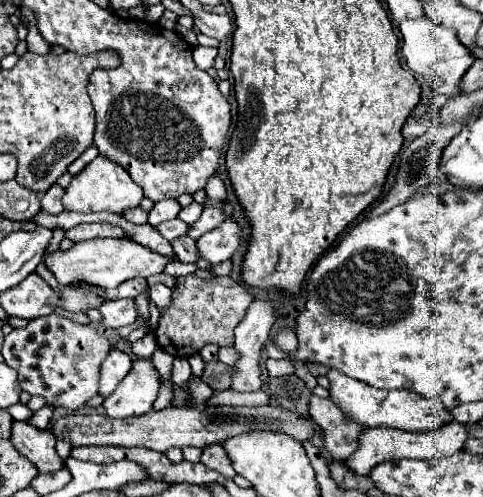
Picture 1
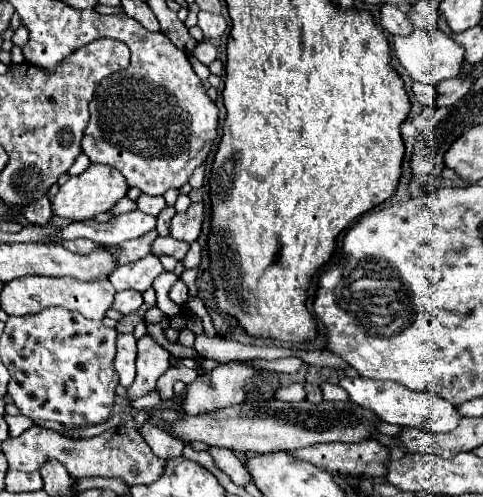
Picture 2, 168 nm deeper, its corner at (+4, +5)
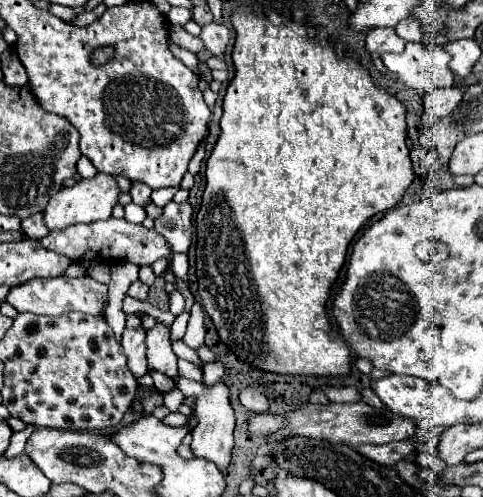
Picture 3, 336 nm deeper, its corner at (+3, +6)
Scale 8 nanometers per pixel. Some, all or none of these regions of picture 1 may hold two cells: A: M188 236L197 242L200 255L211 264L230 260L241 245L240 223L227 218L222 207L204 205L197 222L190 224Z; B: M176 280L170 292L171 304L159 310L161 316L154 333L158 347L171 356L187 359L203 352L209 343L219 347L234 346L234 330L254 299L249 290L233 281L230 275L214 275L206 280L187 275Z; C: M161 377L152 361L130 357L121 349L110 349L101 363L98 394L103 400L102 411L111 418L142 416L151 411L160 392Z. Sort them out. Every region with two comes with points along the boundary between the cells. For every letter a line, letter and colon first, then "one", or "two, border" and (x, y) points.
A: two, border (227, 219), (211, 229), (195, 240)
B: one
C: two, border (134, 358), (131, 362), (130, 370), (116, 385), (114, 390), (104, 398)

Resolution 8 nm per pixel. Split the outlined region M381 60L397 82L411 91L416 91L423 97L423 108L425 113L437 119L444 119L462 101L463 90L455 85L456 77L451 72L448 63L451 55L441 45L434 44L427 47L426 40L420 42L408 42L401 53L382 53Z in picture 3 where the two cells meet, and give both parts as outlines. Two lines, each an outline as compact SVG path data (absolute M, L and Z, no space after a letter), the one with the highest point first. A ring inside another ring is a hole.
M426 40L420 42L408 42L401 53L382 53L381 60L397 82L411 91L416 91L418 95L432 92L436 88L443 88L455 85L456 77L451 72L448 63L451 55L441 45L434 44L433 47L427 47Z
M457 85L436 88L432 92L425 93L423 97L423 108L425 113L437 119L444 119L462 101L463 90Z

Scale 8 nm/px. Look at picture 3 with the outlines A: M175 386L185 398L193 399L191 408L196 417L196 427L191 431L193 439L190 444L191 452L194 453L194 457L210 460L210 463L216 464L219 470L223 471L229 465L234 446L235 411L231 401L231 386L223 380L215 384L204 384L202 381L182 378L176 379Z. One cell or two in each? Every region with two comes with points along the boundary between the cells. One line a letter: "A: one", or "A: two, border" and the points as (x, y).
A: one

